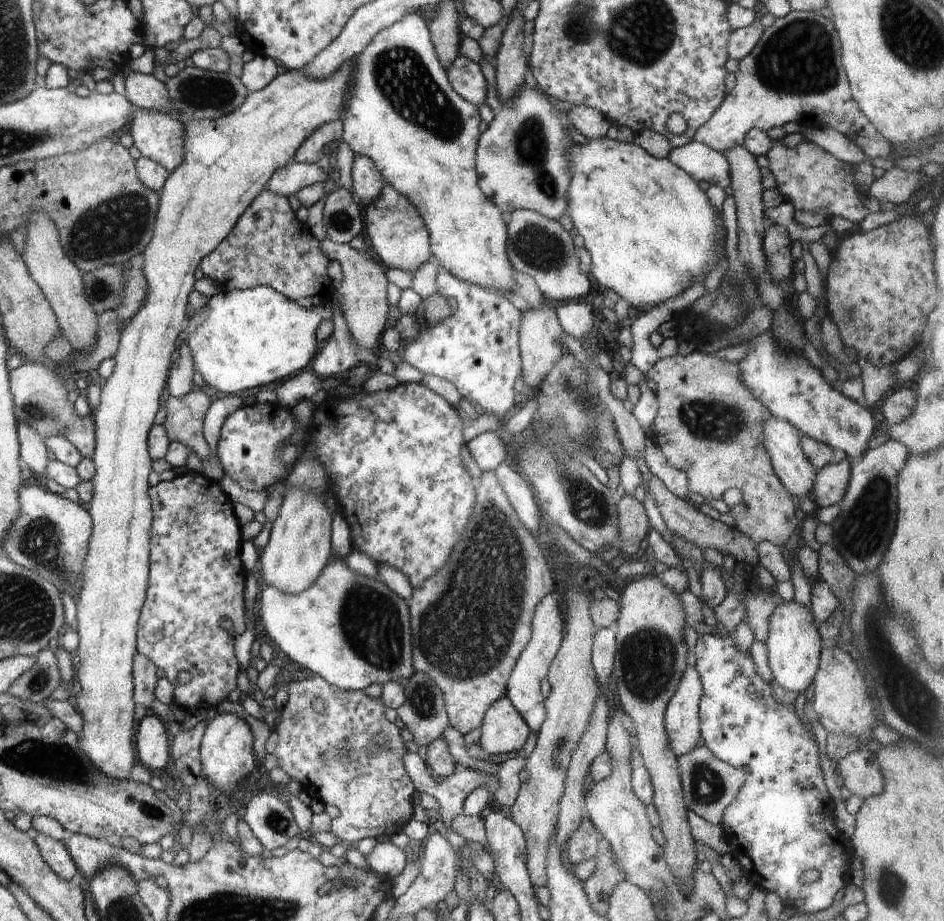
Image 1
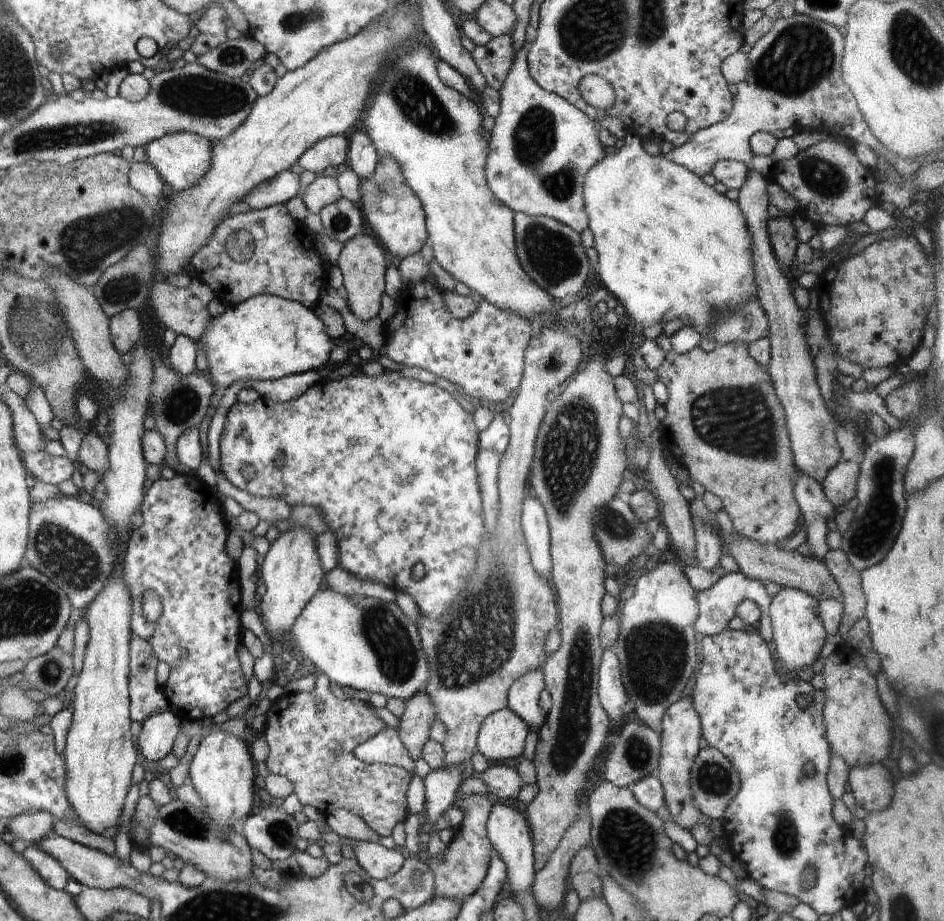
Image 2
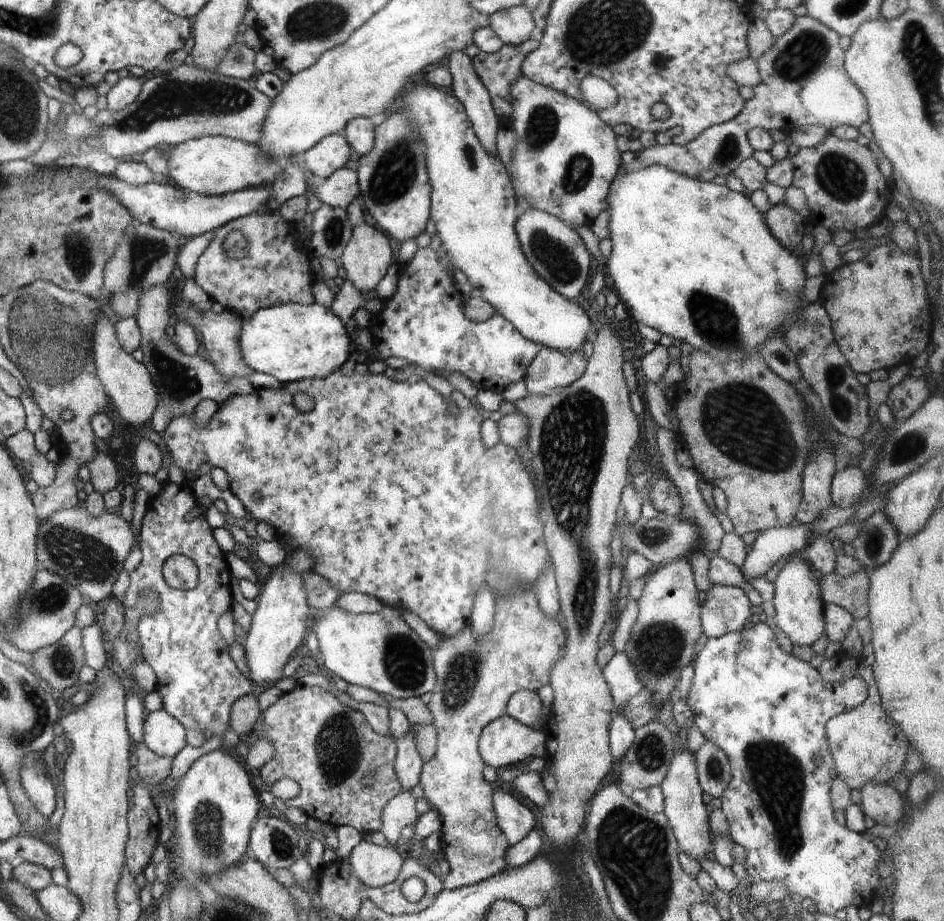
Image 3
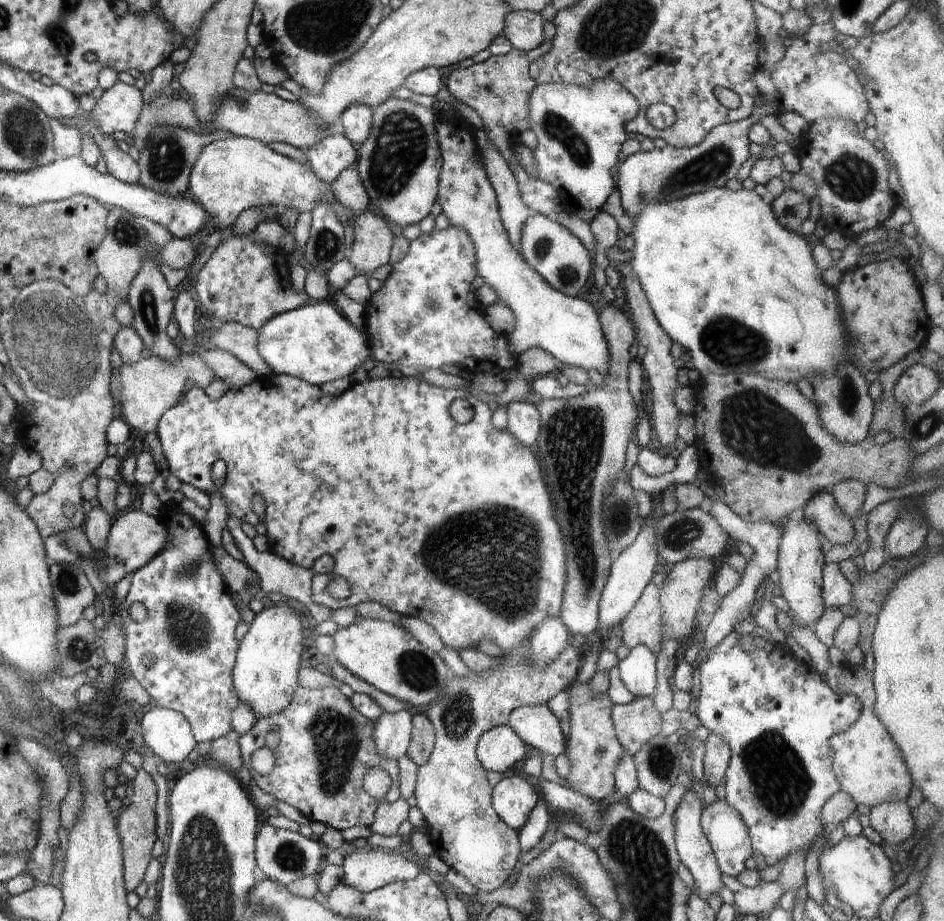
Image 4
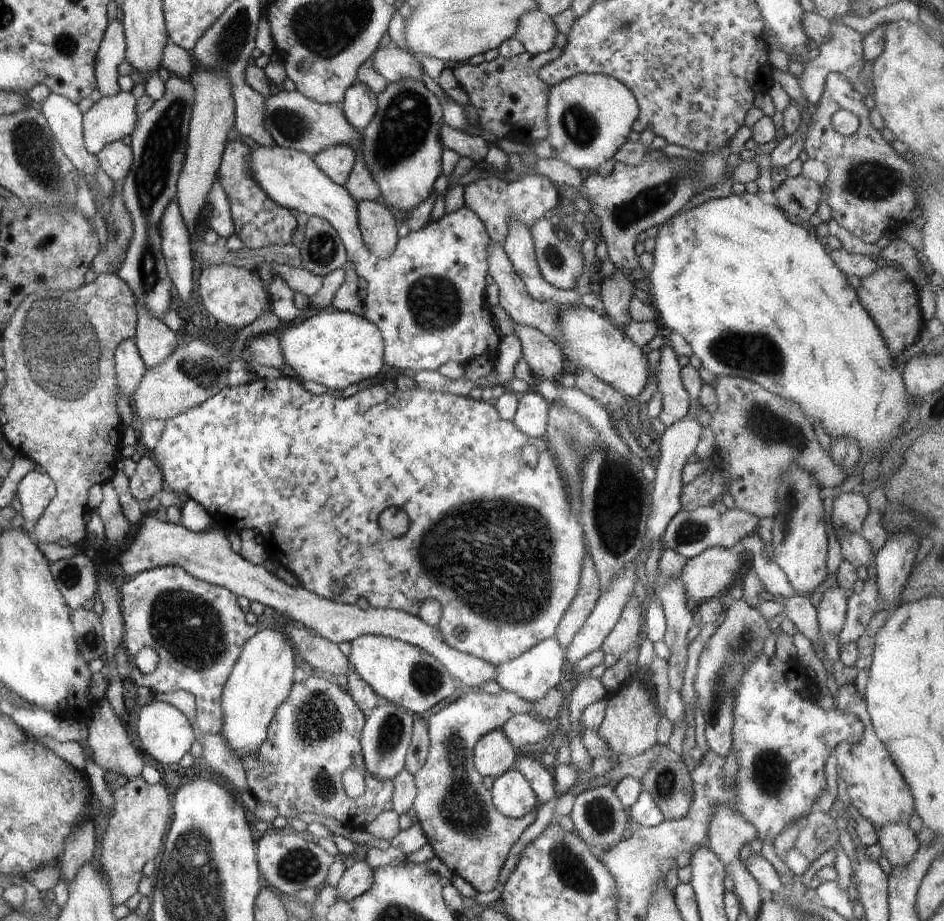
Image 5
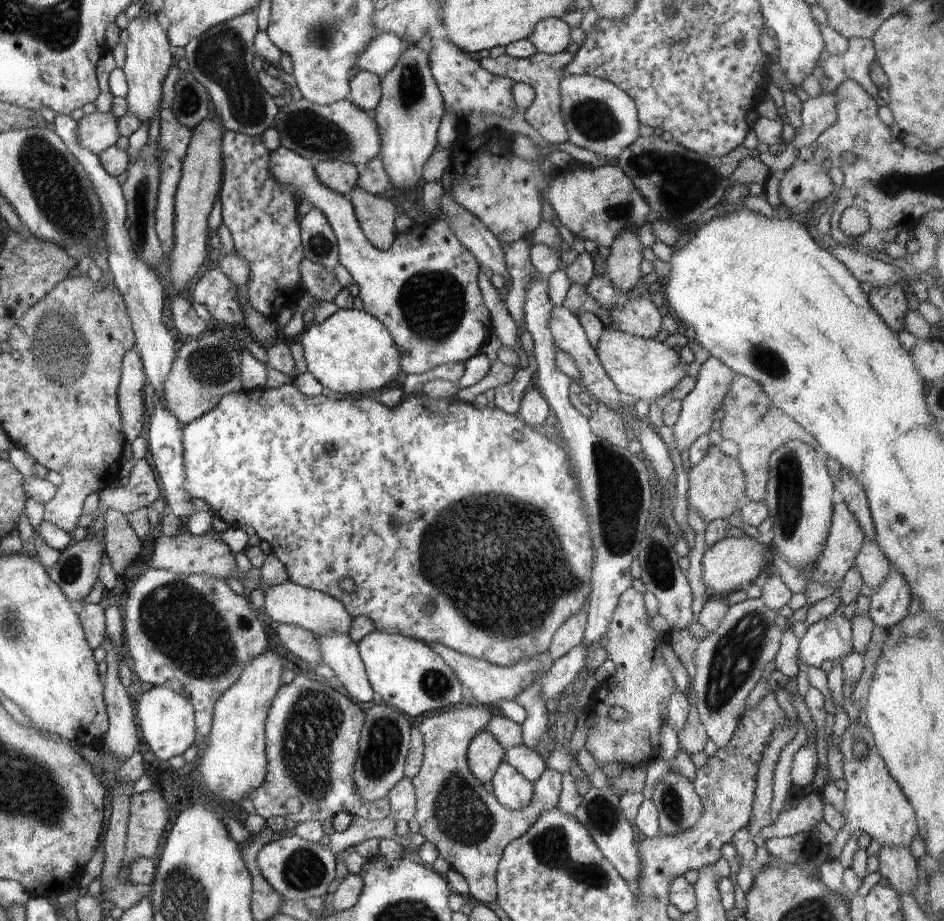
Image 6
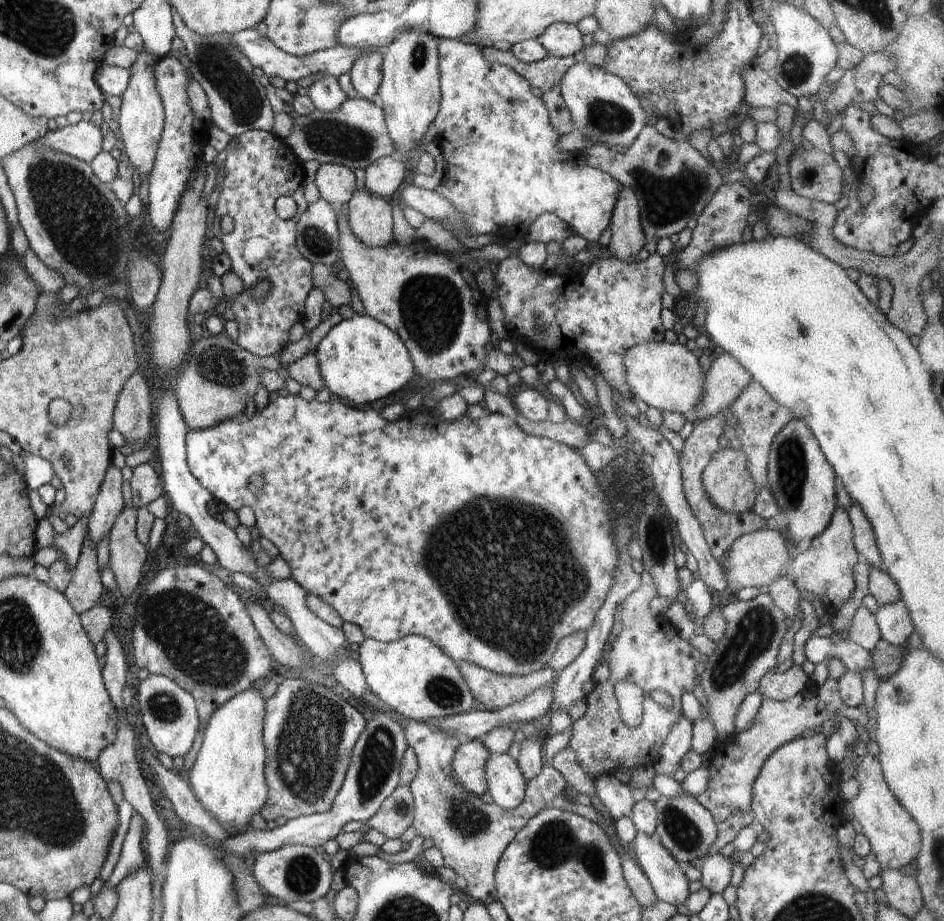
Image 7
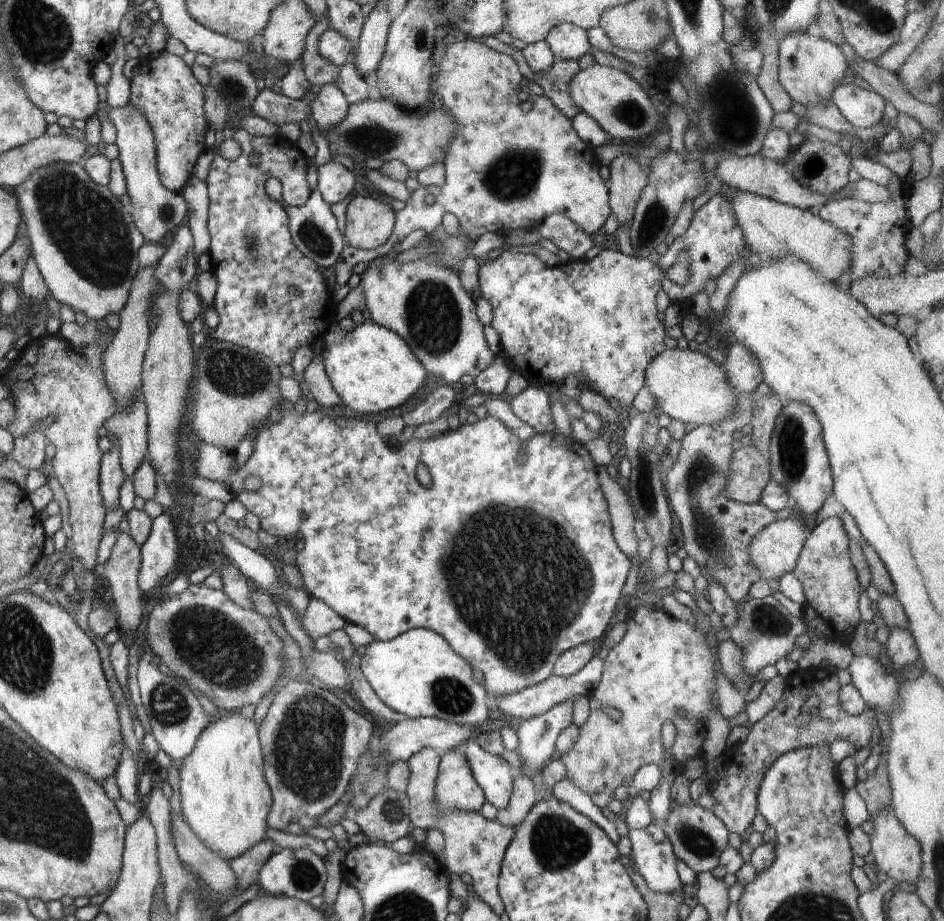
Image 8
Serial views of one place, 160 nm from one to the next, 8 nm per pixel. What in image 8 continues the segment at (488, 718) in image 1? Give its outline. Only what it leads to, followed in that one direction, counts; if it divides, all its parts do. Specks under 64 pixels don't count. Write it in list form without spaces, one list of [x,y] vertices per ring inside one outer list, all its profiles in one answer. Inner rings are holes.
[[[463,745],[456,747],[456,750],[449,750],[447,754],[441,756],[434,796],[437,799],[438,807],[449,811],[465,811],[466,813],[480,812],[482,804],[487,802],[482,788],[472,776]]]

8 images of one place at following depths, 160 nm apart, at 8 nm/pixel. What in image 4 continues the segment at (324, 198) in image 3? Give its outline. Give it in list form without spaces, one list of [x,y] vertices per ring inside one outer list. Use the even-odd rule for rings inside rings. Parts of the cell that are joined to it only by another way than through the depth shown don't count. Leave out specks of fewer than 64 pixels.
[[[353,166],[342,171],[338,178],[329,185],[337,201],[354,212],[366,211],[367,206],[371,204],[361,176],[357,168]]]

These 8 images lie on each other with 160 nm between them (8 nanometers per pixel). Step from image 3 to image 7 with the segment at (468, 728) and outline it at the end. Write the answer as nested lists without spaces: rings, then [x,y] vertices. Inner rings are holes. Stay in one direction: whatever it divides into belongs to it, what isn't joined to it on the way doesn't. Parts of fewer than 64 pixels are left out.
[[[408,719],[403,731],[418,763],[416,776],[409,784],[414,801],[414,830],[442,853],[445,866],[464,876],[467,887],[463,893],[478,903],[493,903],[497,900],[495,870],[502,853],[533,816],[550,806],[555,796],[563,794],[567,780],[549,762],[545,762],[542,772],[527,782],[525,799],[514,810],[505,811],[494,802],[484,803],[481,797],[464,790],[453,779],[452,759],[460,744],[456,737],[450,737],[434,726],[434,721]]]

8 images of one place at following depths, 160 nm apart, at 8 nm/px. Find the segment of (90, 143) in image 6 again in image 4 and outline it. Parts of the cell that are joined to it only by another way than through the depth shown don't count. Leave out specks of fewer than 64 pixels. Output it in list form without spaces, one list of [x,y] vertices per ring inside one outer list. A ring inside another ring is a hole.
[[[119,80],[97,98],[91,111],[73,116],[62,124],[65,127],[74,127],[81,138],[93,137],[95,133],[111,137],[118,130],[132,133],[144,105],[141,90]]]

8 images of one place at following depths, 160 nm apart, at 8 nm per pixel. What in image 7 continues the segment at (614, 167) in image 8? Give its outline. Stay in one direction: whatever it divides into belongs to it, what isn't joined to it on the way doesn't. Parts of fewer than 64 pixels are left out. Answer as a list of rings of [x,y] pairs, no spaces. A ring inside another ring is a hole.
[[[622,185],[611,216],[609,249],[623,261],[636,261],[636,254],[649,241],[641,225],[637,196],[630,187]]]

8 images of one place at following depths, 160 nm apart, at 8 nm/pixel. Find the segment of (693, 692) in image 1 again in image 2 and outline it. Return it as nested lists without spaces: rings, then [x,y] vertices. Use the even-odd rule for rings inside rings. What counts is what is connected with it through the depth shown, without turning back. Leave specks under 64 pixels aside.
[[[692,695],[688,699],[680,699],[671,704],[666,710],[661,722],[661,759],[659,760],[660,773],[658,780],[663,786],[665,808],[671,819],[684,830],[691,832],[702,822],[702,814],[695,805],[691,789],[691,770],[701,751],[698,742],[701,735],[701,722],[694,710]]]

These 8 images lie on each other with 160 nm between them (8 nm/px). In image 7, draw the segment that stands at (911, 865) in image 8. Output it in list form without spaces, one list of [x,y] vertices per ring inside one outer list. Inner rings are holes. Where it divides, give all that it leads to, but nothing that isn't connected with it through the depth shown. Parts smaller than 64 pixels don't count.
[[[868,754],[865,757],[855,759],[855,775],[854,777],[860,783],[860,792],[856,798],[850,802],[846,802],[844,809],[844,817],[846,820],[857,825],[857,828],[862,834],[867,836],[871,846],[872,855],[881,866],[882,872],[884,869],[900,869],[902,866],[913,864],[917,858],[921,847],[921,834],[915,820],[906,812],[906,809],[898,802],[898,799],[892,794],[890,787],[884,778],[883,768],[878,758]]]

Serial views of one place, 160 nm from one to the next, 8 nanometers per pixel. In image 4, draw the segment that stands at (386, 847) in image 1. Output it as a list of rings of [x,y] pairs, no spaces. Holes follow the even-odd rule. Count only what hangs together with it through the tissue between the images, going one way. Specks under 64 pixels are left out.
[[[369,847],[365,850],[356,850],[355,852],[346,849],[342,866],[345,874],[342,883],[346,883],[349,887],[358,889],[361,893],[375,891],[394,881],[407,881],[408,879],[413,879],[427,867],[438,874],[444,875],[451,870],[444,860],[440,860],[435,854],[426,860],[413,863],[402,856],[402,851],[385,850],[382,848],[371,849]]]

